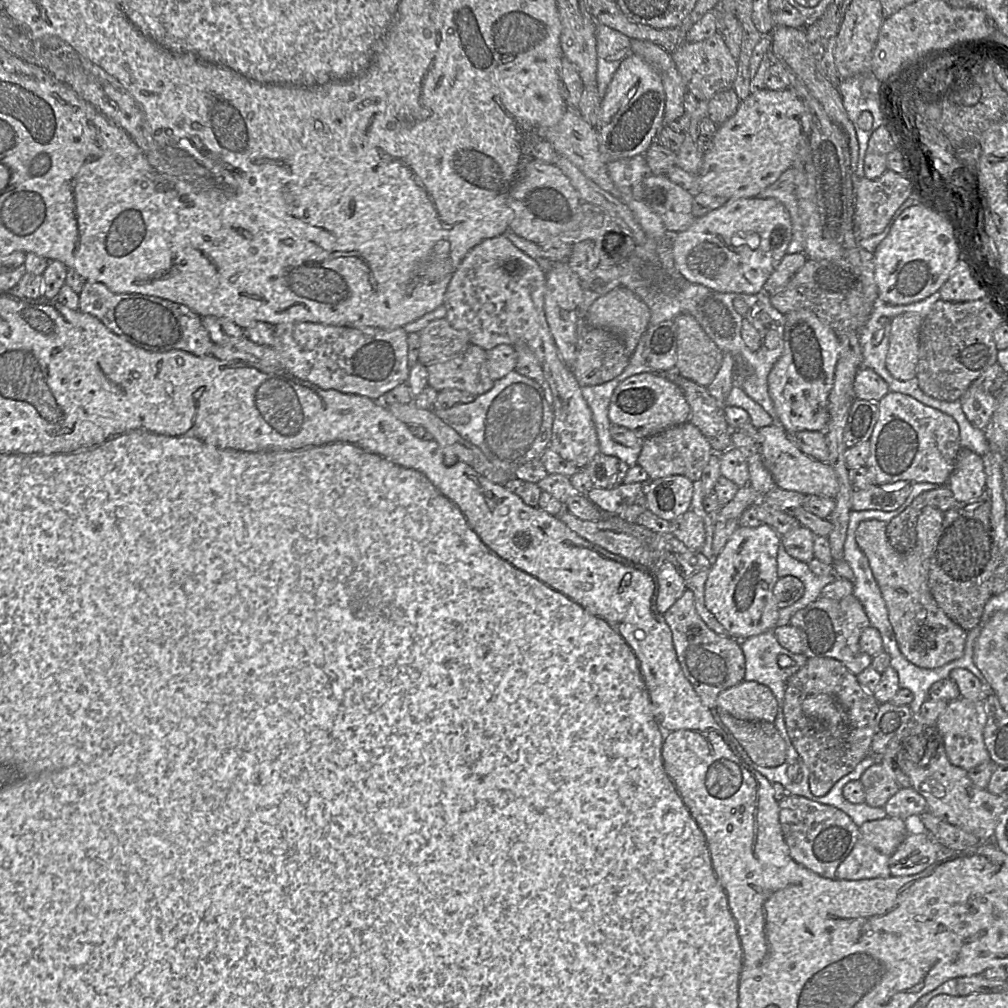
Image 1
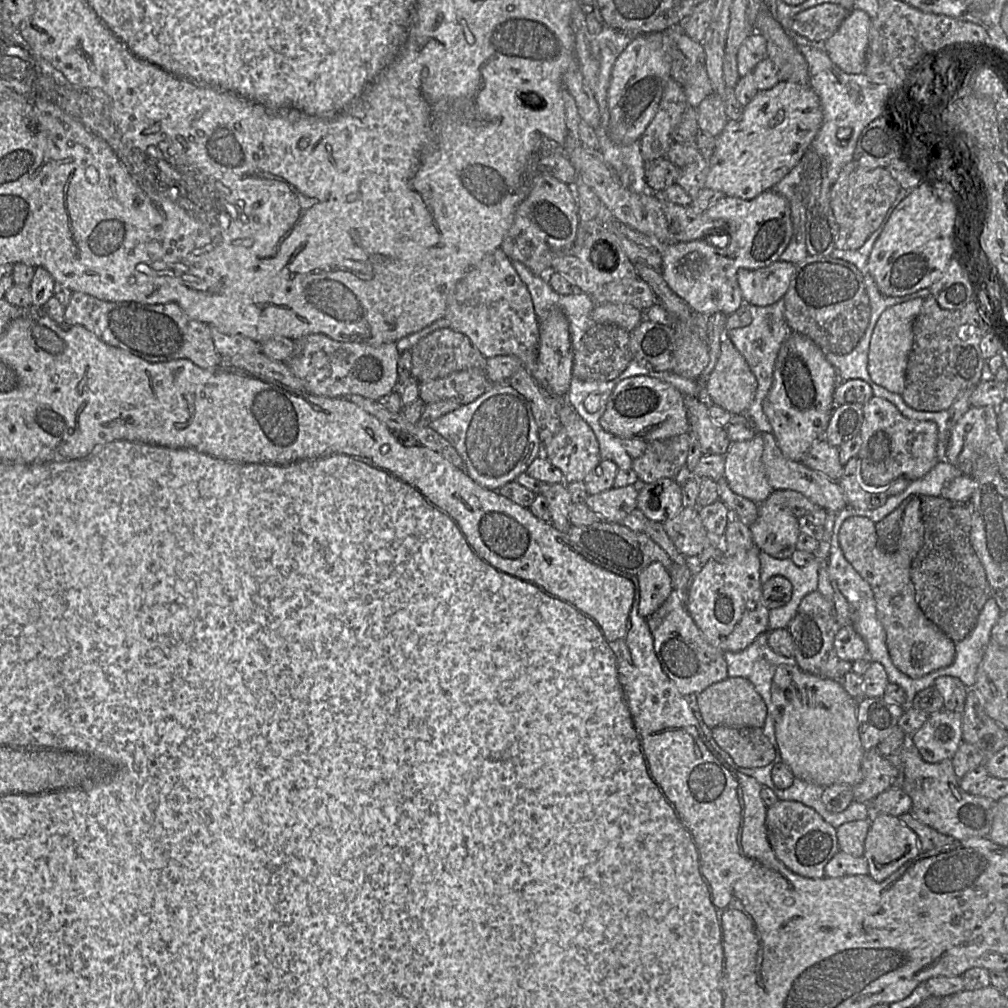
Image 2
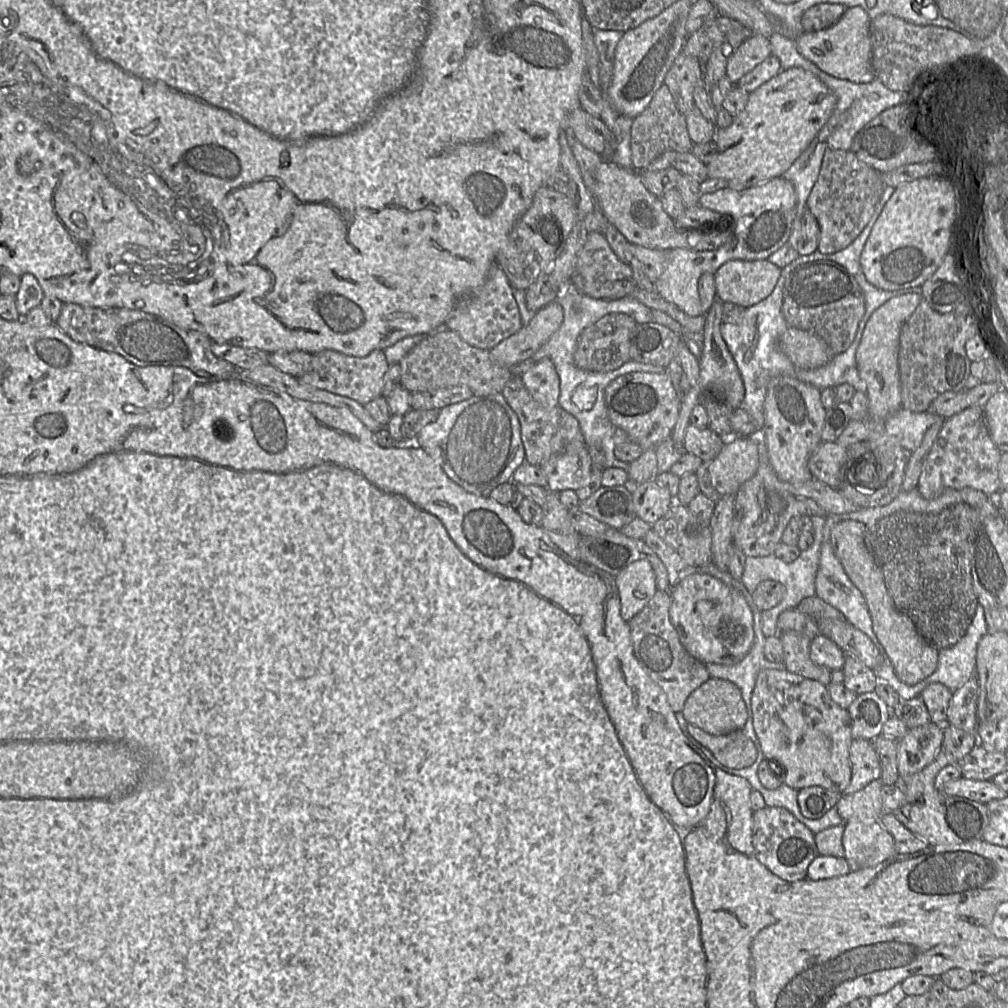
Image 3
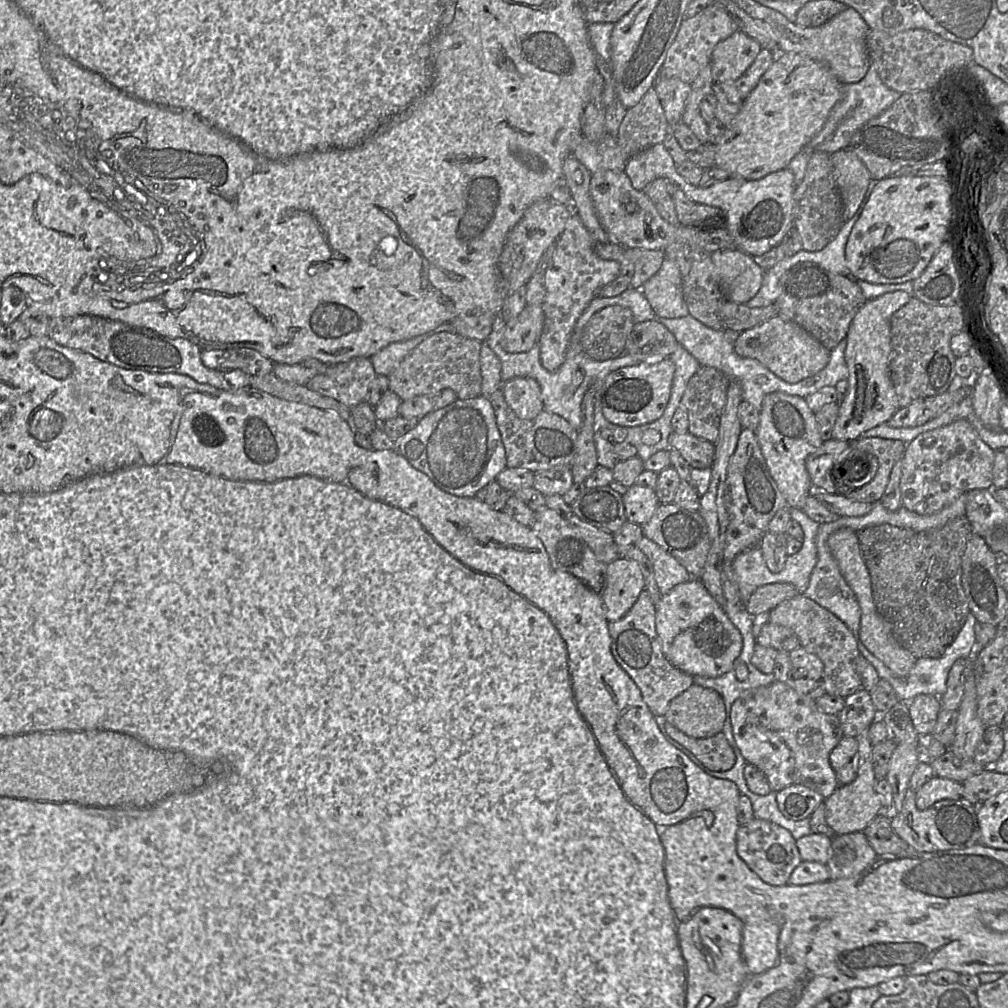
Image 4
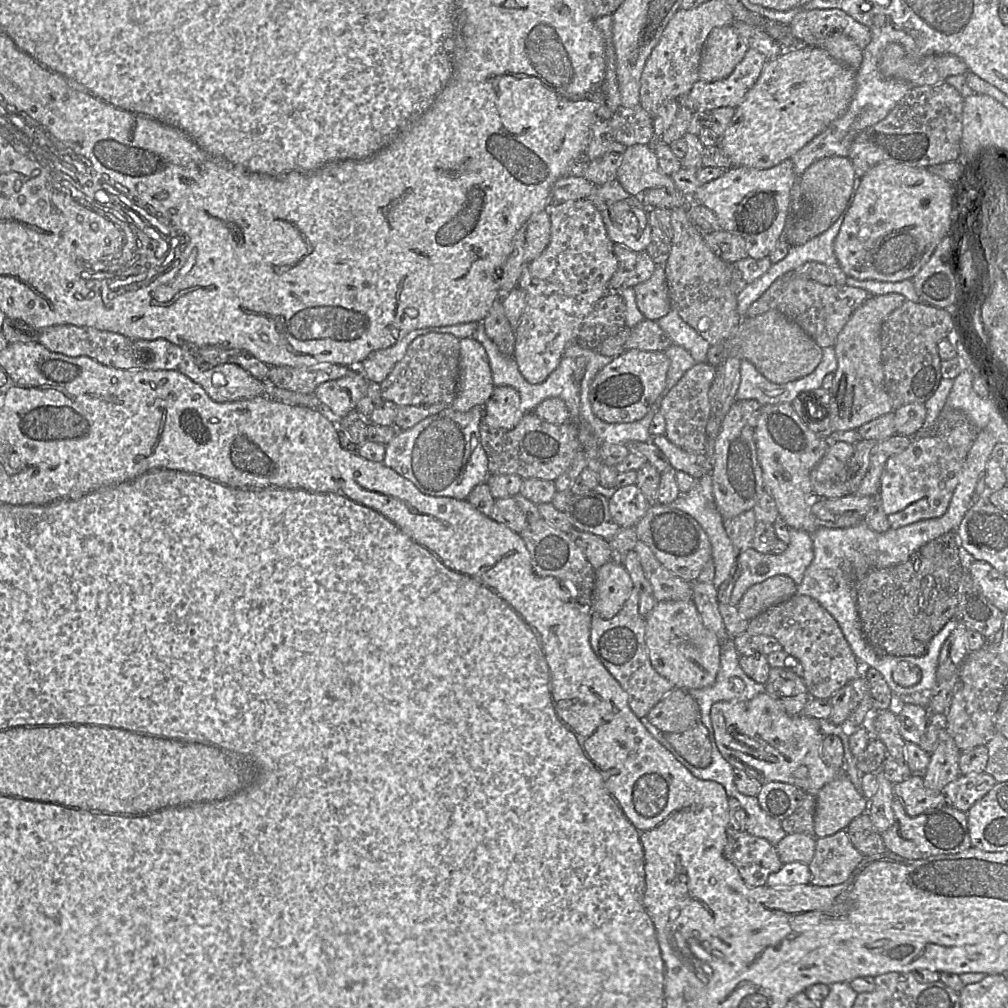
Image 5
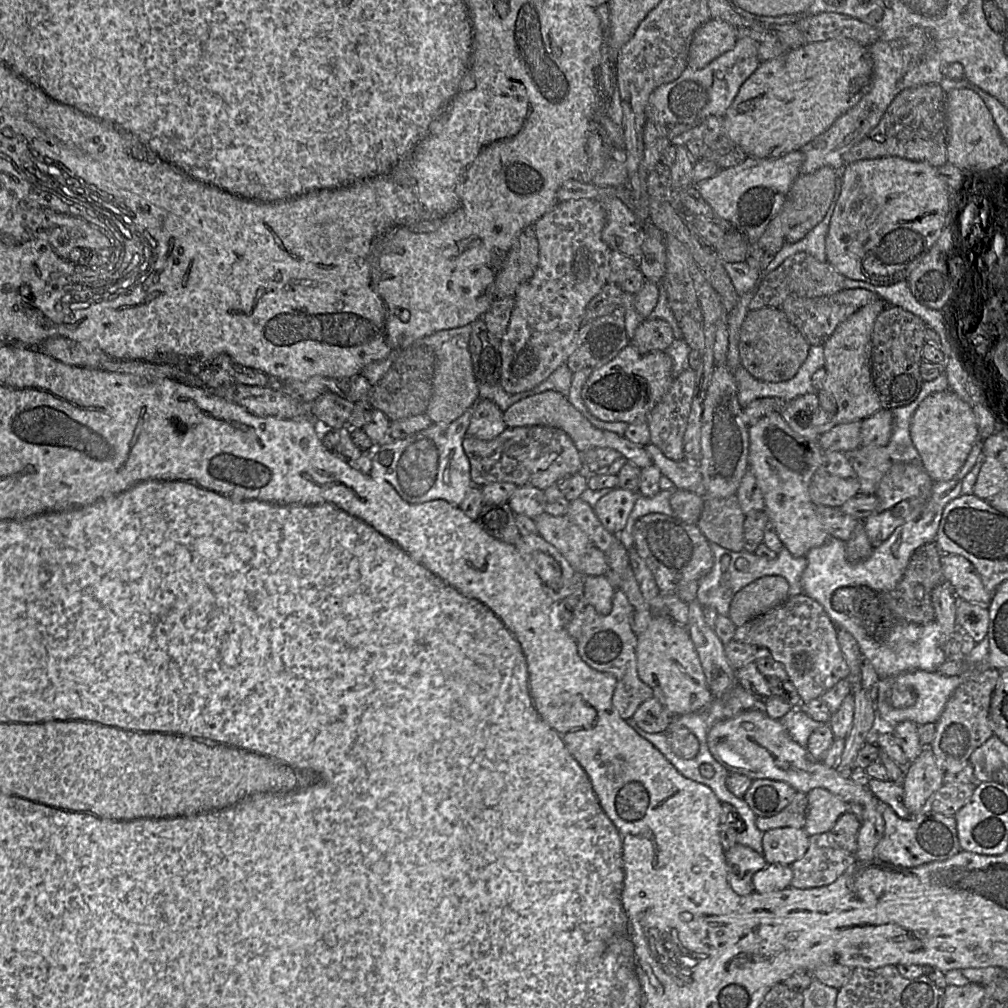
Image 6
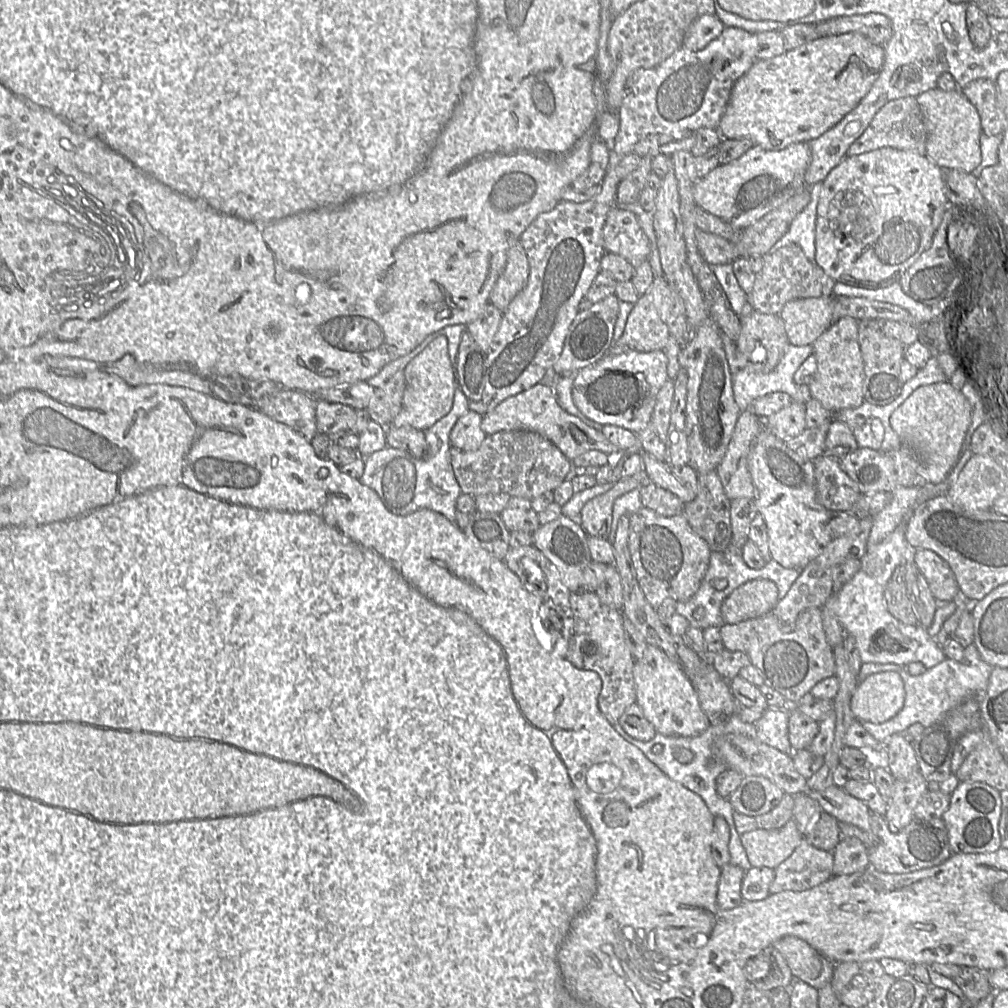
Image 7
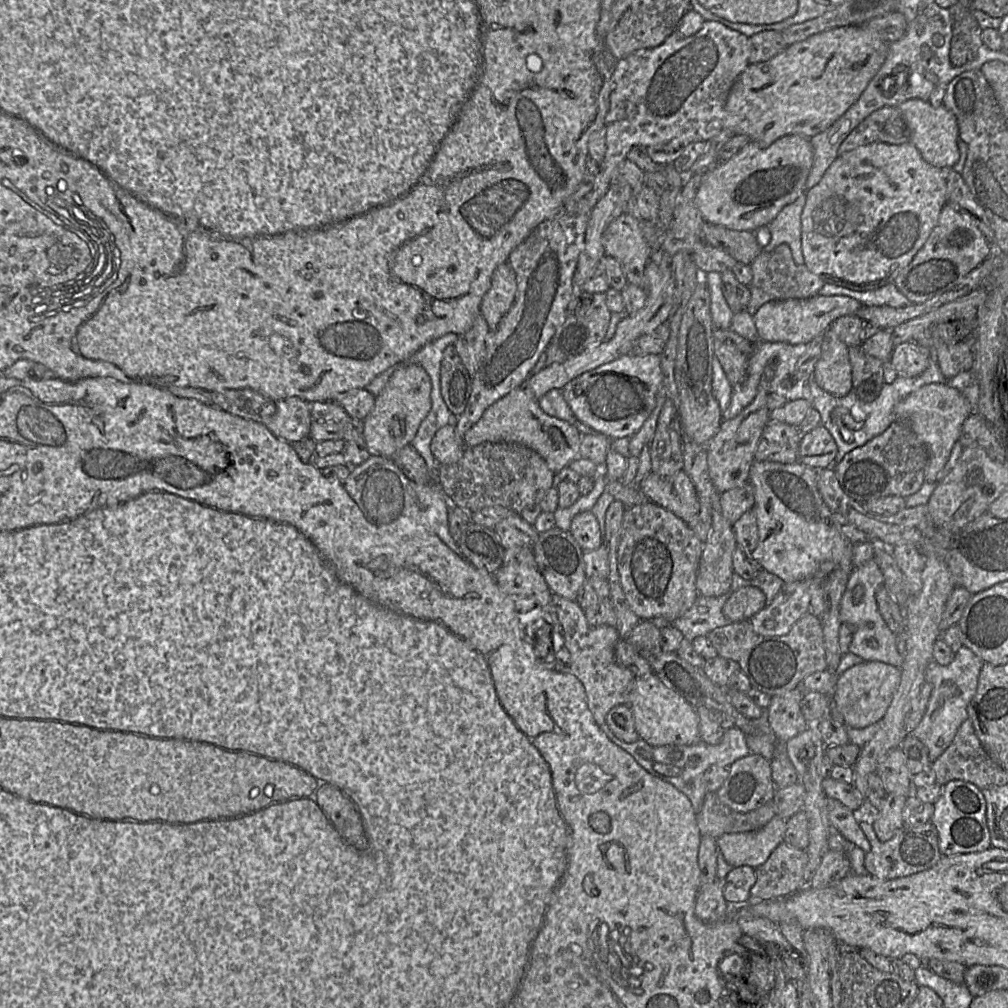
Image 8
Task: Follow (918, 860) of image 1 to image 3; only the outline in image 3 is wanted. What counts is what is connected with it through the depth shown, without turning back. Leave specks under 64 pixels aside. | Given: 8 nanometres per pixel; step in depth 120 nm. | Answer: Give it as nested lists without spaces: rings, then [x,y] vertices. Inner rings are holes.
[[[879,820],[872,823],[846,821],[842,838],[844,858],[852,869],[874,867],[896,854],[893,836],[881,825]]]

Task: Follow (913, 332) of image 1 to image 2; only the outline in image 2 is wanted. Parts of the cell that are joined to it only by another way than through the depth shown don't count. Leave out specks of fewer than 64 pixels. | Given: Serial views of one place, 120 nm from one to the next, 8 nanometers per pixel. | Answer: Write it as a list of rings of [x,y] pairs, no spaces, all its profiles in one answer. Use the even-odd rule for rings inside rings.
[[[915,298],[887,308],[874,328],[868,353],[868,372],[874,383],[890,392],[902,394],[905,388],[906,370],[913,347],[913,324],[924,300]]]

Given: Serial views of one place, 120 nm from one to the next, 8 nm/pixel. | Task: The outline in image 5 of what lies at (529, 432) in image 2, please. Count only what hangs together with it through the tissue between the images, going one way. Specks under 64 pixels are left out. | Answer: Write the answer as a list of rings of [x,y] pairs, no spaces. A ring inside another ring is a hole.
[[[447,406],[439,413],[431,415],[413,427],[397,431],[385,445],[383,464],[411,481],[420,491],[431,496],[445,496],[466,500],[473,488],[485,483],[490,476],[488,459],[480,442],[479,427],[483,421],[484,406],[474,406],[466,412],[459,412]]]

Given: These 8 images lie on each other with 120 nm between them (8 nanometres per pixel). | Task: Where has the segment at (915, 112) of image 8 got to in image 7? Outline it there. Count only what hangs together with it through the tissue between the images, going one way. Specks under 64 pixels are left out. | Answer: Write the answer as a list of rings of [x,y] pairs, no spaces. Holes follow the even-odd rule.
[[[958,88],[943,91],[929,90],[916,97],[927,129],[926,156],[943,170],[962,170],[972,173],[981,163],[980,116],[975,106]]]

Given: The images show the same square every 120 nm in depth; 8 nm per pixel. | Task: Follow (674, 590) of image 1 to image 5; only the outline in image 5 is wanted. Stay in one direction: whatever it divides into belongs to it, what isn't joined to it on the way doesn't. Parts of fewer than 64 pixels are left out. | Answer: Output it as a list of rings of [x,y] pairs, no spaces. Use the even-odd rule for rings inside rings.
[[[610,560],[595,571],[593,611],[604,619],[614,617],[623,607],[633,582],[624,566]]]

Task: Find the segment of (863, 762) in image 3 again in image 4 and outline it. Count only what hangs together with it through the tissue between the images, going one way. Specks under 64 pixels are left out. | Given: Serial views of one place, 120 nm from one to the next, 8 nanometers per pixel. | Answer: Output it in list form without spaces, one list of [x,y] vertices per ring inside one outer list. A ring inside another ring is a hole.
[[[844,735],[831,751],[829,760],[836,773],[839,785],[851,783],[857,776],[859,766],[858,741]]]

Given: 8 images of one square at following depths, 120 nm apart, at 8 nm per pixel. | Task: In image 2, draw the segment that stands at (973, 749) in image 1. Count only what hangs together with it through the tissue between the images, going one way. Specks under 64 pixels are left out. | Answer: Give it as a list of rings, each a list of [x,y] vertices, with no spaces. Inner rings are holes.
[[[942,709],[930,714],[910,739],[924,761],[938,763],[944,759],[951,760],[963,741],[961,712]]]

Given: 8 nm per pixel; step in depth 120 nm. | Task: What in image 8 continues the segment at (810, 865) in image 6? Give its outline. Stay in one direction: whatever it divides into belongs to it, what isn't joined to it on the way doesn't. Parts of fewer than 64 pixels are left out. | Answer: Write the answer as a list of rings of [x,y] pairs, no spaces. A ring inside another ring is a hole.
[[[781,843],[764,864],[755,868],[756,882],[750,896],[768,900],[786,897],[804,889],[807,863],[805,850]]]

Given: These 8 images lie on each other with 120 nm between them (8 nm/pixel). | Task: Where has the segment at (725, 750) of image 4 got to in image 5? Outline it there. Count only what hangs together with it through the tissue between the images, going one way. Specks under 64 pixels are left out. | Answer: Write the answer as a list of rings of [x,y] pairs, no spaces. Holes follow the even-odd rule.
[[[699,724],[680,733],[664,732],[667,741],[690,764],[699,768],[710,765],[712,760],[712,742],[709,730]]]

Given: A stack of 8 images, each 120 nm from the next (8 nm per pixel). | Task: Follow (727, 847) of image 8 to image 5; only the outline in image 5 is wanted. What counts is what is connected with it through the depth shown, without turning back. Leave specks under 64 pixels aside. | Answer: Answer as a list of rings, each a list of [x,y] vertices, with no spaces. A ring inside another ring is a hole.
[[[787,833],[776,844],[776,851],[783,864],[801,862],[809,864],[815,854],[816,837],[804,833]]]

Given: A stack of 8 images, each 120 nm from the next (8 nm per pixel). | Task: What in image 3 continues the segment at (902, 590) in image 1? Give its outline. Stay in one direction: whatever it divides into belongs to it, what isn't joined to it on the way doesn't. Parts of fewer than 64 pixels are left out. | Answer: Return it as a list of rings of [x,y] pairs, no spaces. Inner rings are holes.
[[[844,520],[834,525],[830,534],[831,546],[846,574],[861,591],[872,619],[873,631],[883,646],[897,677],[908,685],[930,676],[938,666],[939,650],[927,643],[918,633],[912,620],[900,612],[888,592],[883,572],[864,542],[866,525],[857,520]]]

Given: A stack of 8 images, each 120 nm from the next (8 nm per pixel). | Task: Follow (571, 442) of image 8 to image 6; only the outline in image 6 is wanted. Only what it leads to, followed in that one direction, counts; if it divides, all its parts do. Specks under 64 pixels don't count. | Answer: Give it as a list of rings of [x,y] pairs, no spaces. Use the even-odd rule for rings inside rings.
[[[547,390],[539,394],[526,397],[503,412],[503,420],[507,428],[522,426],[550,426],[565,431],[579,452],[591,448],[611,448],[618,451],[627,462],[634,463],[639,468],[653,465],[652,459],[646,452],[644,445],[635,444],[623,435],[595,428],[568,400],[557,391]]]

